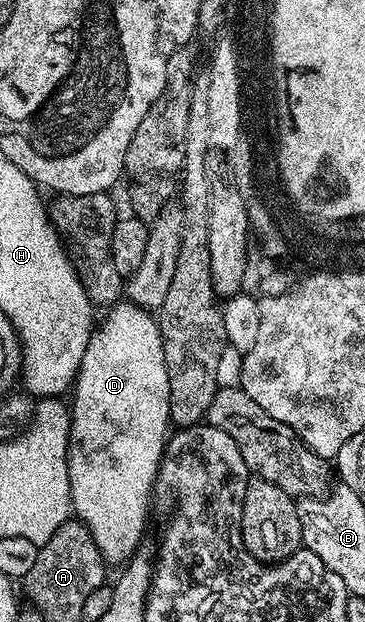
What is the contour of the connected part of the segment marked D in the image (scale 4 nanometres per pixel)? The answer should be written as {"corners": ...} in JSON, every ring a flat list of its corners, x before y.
{"corners":[[118,301,108,308,109,316,98,322,90,333,86,352,83,353,82,363,79,365,76,382,71,388,71,414,69,417,69,501,71,511,76,518,87,525,91,537,95,537,95,545,99,545,99,553,110,564,128,561,139,547,142,546,141,533,145,529,145,522,149,519,149,498,153,495,153,487,158,486,157,471,161,467,161,458,165,455,167,436,171,431,169,421,169,382,167,381,167,361,163,357,163,341,161,340,161,324,153,319,148,310,137,307,128,301]]}

